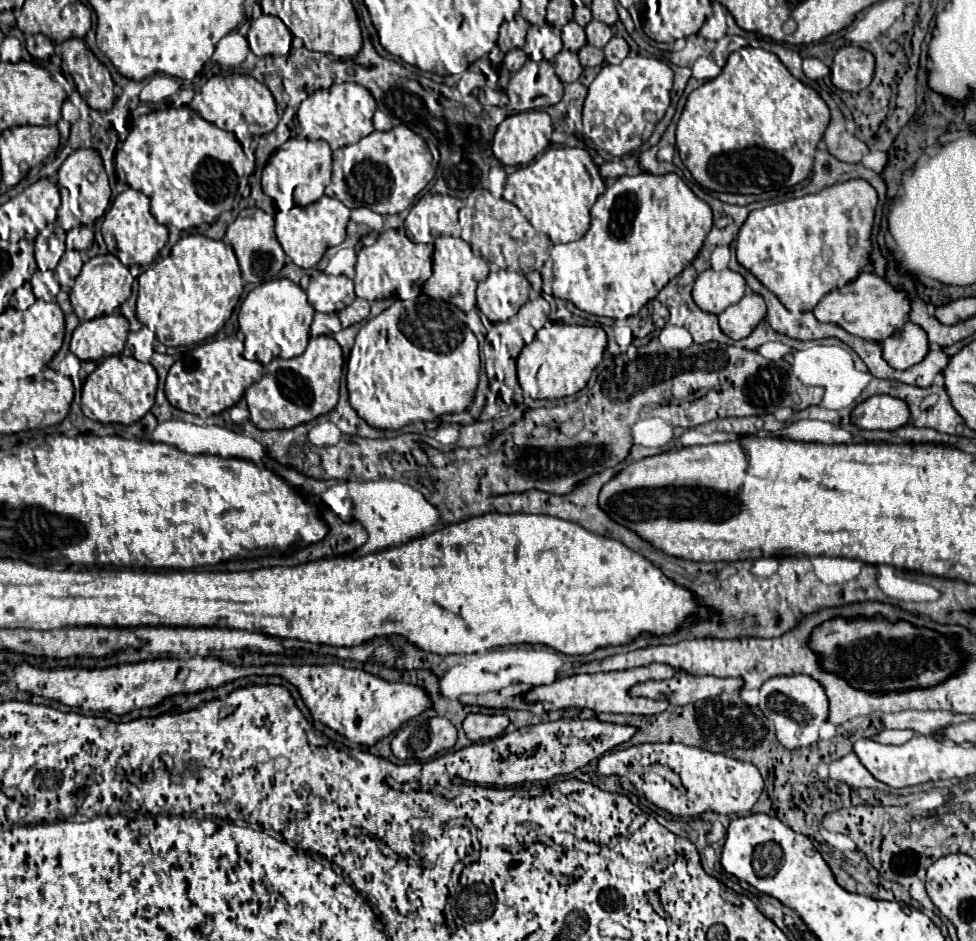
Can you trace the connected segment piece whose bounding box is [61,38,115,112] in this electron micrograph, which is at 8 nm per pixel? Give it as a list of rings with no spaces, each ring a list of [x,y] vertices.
[[[81,38],[65,40],[61,50],[62,70],[73,76],[77,92],[83,96],[83,100],[99,112],[111,110],[115,94],[109,70],[97,60]]]

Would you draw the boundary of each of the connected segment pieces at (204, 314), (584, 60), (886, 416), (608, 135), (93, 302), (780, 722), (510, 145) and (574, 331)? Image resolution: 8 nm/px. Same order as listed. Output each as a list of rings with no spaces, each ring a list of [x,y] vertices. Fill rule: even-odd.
[[[195,234],[181,238],[167,258],[153,264],[139,278],[137,318],[165,346],[197,344],[219,332],[237,306],[243,280],[229,244]]]
[[[585,44],[581,50],[579,50],[579,60],[581,64],[587,68],[587,66],[601,66],[605,62],[603,58],[603,50],[601,48],[595,48],[591,44]]]
[[[871,396],[851,414],[851,422],[865,430],[897,430],[907,426],[909,418],[909,406],[893,396]]]
[[[627,56],[621,64],[605,64],[589,86],[583,106],[585,134],[605,152],[625,156],[637,150],[655,130],[655,124],[669,108],[669,92],[673,88],[673,70],[657,58]]]
[[[113,254],[89,258],[83,264],[81,274],[75,278],[75,286],[69,292],[77,318],[79,320],[93,320],[93,318],[99,318],[99,316],[113,314],[131,296],[132,284],[133,276],[131,276],[129,268],[123,266],[119,262],[119,258],[115,258]]]
[[[809,674],[773,676],[763,682],[759,694],[759,708],[775,724],[777,740],[785,748],[811,746],[819,740],[819,728],[829,716],[829,698],[819,680]]]
[[[531,110],[507,116],[497,126],[493,154],[503,166],[529,164],[549,146],[551,132],[551,118],[545,112]]]
[[[547,322],[537,334],[531,344],[527,344],[519,358],[517,358],[517,376],[525,396],[531,398],[565,398],[583,390],[595,370],[595,366],[603,360],[603,350],[607,346],[607,336],[599,326],[567,326],[562,322]]]

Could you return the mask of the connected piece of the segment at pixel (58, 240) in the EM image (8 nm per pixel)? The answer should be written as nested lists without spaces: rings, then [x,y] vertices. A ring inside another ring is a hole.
[[[58,223],[49,224],[34,240],[34,257],[37,270],[54,273],[61,257],[66,251],[66,231]]]

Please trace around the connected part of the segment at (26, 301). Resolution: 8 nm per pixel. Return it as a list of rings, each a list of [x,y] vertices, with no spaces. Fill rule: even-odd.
[[[29,282],[18,288],[10,301],[10,306],[18,310],[26,310],[36,301]]]

